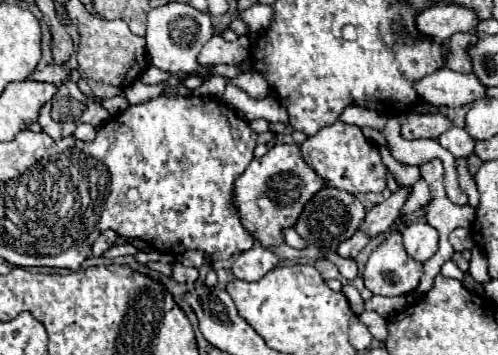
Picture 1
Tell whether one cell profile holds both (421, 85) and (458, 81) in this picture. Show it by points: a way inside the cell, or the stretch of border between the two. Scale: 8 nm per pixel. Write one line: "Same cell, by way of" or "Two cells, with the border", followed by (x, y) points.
Same cell, by way of (448, 79)

